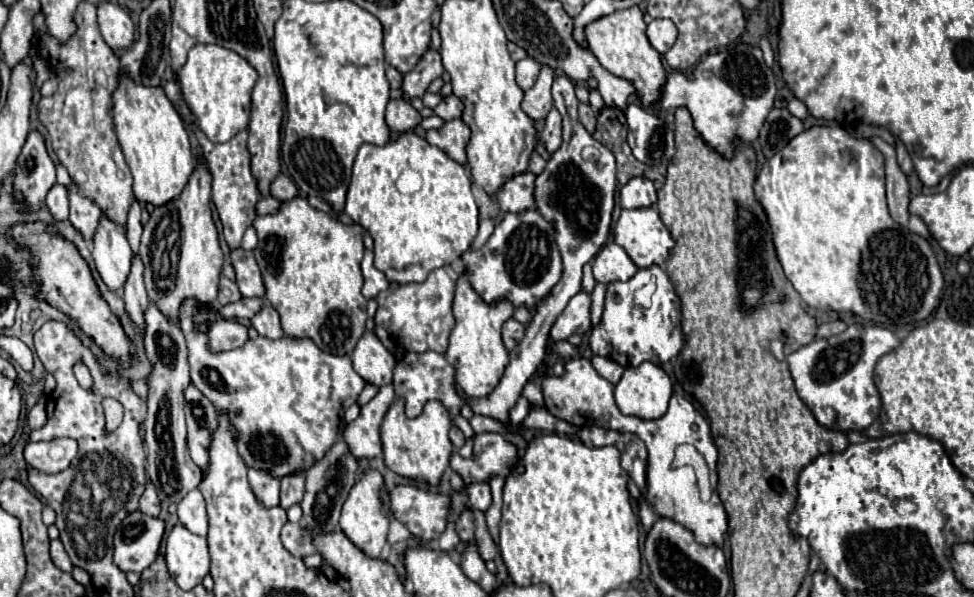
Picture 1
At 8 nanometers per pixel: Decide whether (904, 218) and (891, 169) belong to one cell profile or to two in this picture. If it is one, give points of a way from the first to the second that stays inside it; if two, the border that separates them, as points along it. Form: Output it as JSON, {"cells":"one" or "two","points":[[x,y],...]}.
{"cells":"one","points":[[898,189]]}

